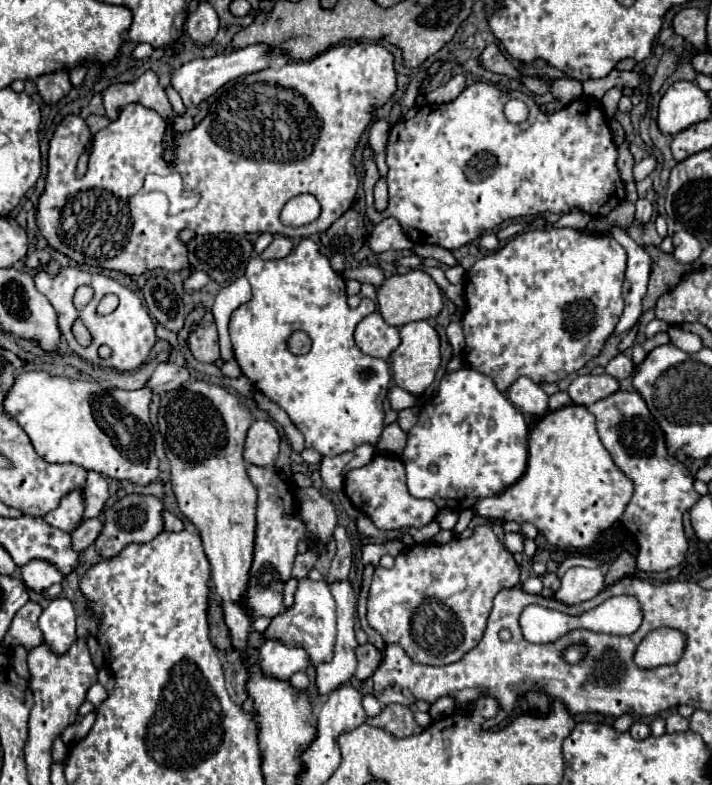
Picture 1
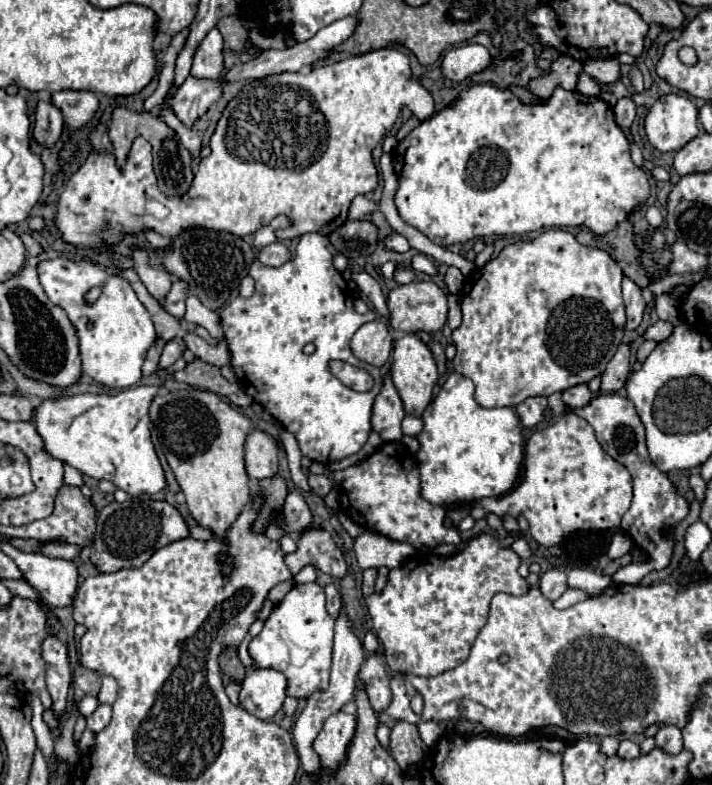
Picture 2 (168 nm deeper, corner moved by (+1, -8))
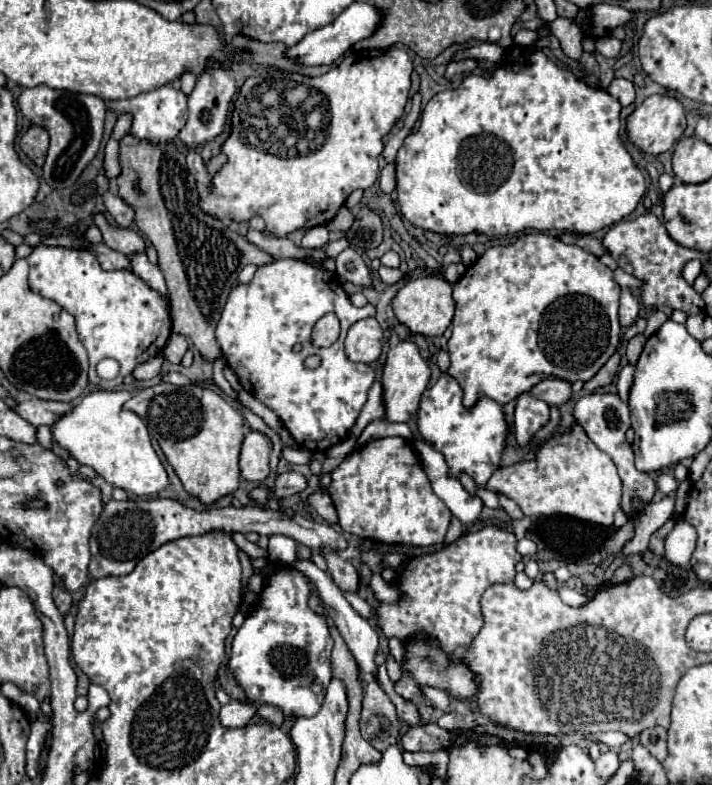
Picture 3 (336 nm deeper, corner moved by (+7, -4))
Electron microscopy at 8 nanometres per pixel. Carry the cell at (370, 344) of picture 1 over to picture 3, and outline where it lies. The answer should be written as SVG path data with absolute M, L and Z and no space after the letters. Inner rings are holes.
M375 317L361 319L351 325L345 339L345 353L353 363L375 363L385 343L383 329Z

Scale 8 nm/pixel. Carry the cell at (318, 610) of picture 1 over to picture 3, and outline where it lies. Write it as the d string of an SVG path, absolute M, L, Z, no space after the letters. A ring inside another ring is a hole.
M277 567L265 579L265 587L259 593L257 607L245 617L231 643L229 669L247 695L251 705L273 705L283 711L285 717L313 717L323 705L327 685L331 681L331 649L333 639L329 635L327 619L313 613L307 605L311 593L309 581L293 567Z

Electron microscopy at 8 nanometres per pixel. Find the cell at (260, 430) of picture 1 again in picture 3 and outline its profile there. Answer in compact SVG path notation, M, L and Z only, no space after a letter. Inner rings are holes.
M249 431L245 435L241 455L239 455L241 477L247 481L255 481L255 483L265 481L271 473L269 453L271 453L271 447L267 443L267 437L259 431Z

